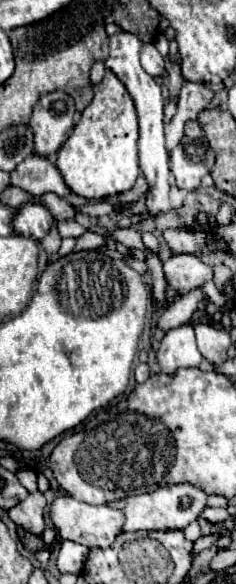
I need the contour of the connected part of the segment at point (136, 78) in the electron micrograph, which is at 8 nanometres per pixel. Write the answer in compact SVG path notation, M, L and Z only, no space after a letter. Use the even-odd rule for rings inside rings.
M116 33L110 37L110 55L106 59L106 69L110 69L128 89L128 93L134 99L136 113L138 113L138 123L140 123L140 139L138 139L138 157L140 157L140 169L146 177L148 183L148 193L146 193L146 209L148 215L156 217L160 213L170 211L170 201L168 201L168 169L169 154L165 147L164 132L164 97L160 93L158 83L154 77L150 77L142 65L140 65L140 41L132 33Z

